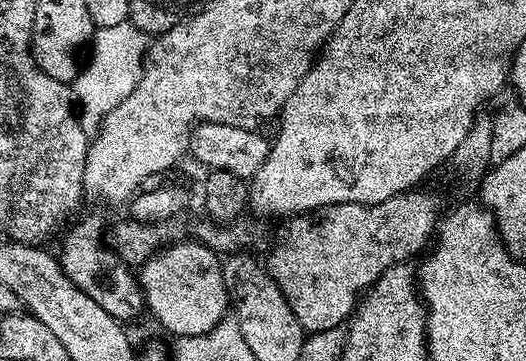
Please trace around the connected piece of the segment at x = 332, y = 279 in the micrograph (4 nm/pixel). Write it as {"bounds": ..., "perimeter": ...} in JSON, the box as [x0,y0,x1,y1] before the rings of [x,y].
{"bounds":[267,187,443,334],"perimeter":[[[414,187],[407,193],[400,193],[391,199],[383,199],[383,203],[375,203],[374,205],[335,203],[322,209],[313,209],[309,213],[298,213],[286,224],[290,225],[285,229],[285,238],[270,251],[269,261],[267,260],[267,272],[270,279],[279,287],[279,291],[283,291],[283,299],[287,299],[287,307],[291,307],[291,311],[295,311],[295,319],[299,319],[299,323],[305,328],[306,334],[344,326],[352,318],[363,294],[379,280],[383,275],[383,271],[387,271],[392,265],[408,262],[410,259],[413,259],[409,257],[415,256],[425,244],[427,244],[426,246],[430,244],[431,238],[438,228],[439,218],[442,216],[442,213],[443,208],[441,209],[440,199],[435,194],[428,193],[425,187]]]}

